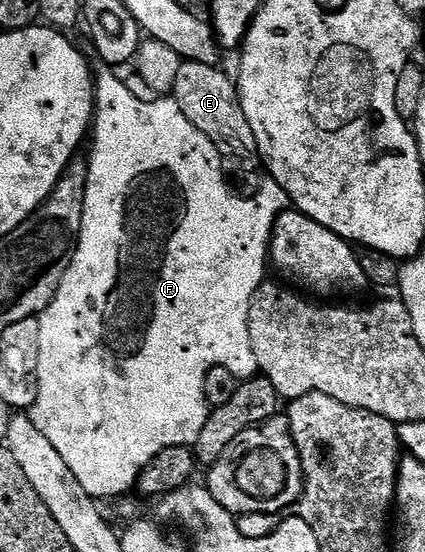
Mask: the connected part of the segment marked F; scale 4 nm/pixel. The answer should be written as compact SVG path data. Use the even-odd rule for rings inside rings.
M105 70L105 71L103 71L103 72L102 72L102 74L100 74L100 73L98 73L98 74L97 74L97 75L96 75L96 78L95 78L95 113L94 113L94 115L93 115L93 124L92 124L92 127L91 127L91 138L94 138L94 142L93 142L93 155L91 155L91 156L89 156L89 155L88 155L88 158L87 158L87 161L88 161L88 164L89 164L89 179L88 179L88 180L87 180L87 196L86 196L86 197L85 197L85 203L84 203L84 204L83 204L83 228L82 228L82 229L81 229L81 235L80 235L80 236L79 236L79 244L78 244L78 245L77 245L77 251L76 251L76 252L75 252L75 256L74 256L74 257L73 257L73 259L72 259L72 260L71 260L71 264L70 264L70 265L69 265L69 267L68 267L68 268L67 268L67 272L66 272L66 273L65 273L65 275L64 275L64 276L63 276L63 280L62 280L62 281L61 281L61 283L60 283L60 284L59 284L59 292L58 292L58 293L57 293L57 295L56 295L56 296L55 296L55 300L51 300L51 304L50 304L50 305L49 305L49 306L48 306L48 307L47 307L47 308L46 308L46 310L44 310L44 312L42 312L42 314L41 314L41 315L39 315L39 368L38 368L38 369L37 369L37 399L36 399L36 400L35 400L35 404L34 404L34 405L33 405L33 406L31 406L31 407L29 407L29 409L28 409L28 411L27 411L27 413L28 413L28 416L29 416L29 418L30 418L30 419L31 419L31 421L33 421L33 423L34 423L34 424L35 424L35 428L39 428L39 432L43 432L43 436L47 436L47 440L51 440L51 445L52 445L52 446L53 446L53 447L55 447L55 452L59 452L59 456L63 456L63 460L64 460L64 461L65 461L65 462L66 462L66 464L67 464L67 468L71 468L71 473L72 473L72 474L73 474L73 475L75 475L75 480L79 480L79 484L83 484L83 492L87 492L87 493L88 493L88 494L90 494L90 495L91 495L91 497L92 497L92 498L93 498L93 499L94 499L94 500L102 500L102 499L101 499L101 498L117 498L117 497L119 497L119 496L120 496L120 494L125 494L125 493L127 493L127 492L128 492L128 490L130 490L130 491L132 491L132 490L133 490L133 489L134 489L134 487L136 487L136 485L137 485L137 478L138 478L138 477L139 477L139 476L140 476L140 474L141 474L141 470L142 470L142 469L143 469L143 468L147 468L147 464L151 464L151 460L155 460L155 459L156 459L156 458L157 458L157 457L158 457L158 456L159 456L159 452L163 452L163 448L175 448L175 447L176 447L176 446L188 446L188 447L192 447L192 446L193 446L193 445L194 445L194 444L195 444L195 443L197 443L197 441L198 441L198 440L199 440L199 432L203 432L203 424L207 424L207 420L208 420L208 419L209 419L209 416L210 416L210 413L211 413L211 407L210 407L210 405L209 405L209 402L208 402L208 400L207 400L207 399L205 399L205 393L204 393L204 392L203 392L203 380L207 380L207 372L211 372L211 368L215 368L215 367L216 367L216 366L222 366L222 367L223 367L223 368L227 368L227 372L235 372L235 376L236 376L236 377L237 377L237 379L238 379L238 380L244 380L244 379L247 379L247 378L252 378L252 377L254 377L254 375L256 375L256 374L257 374L257 373L258 373L258 368L257 368L257 361L256 361L256 360L255 360L255 352L254 352L254 351L253 351L253 349L252 349L252 348L251 348L251 332L250 332L250 331L249 331L249 309L250 309L250 308L251 308L251 300L252 300L252 299L253 299L253 297L254 297L254 296L255 296L255 292L256 292L256 291L257 291L257 290L258 290L258 288L260 288L260 286L261 286L261 283L262 283L262 282L264 282L264 281L266 281L266 278L267 278L267 274L265 274L265 266L266 266L266 270L267 270L267 263L268 263L268 262L269 262L269 261L270 261L270 257L269 257L269 242L270 242L270 241L271 241L271 240L272 240L272 238L273 238L273 225L275 225L275 223L277 223L277 218L278 218L278 217L279 217L279 216L280 216L280 215L281 215L281 213L282 213L282 212L284 212L284 211L286 211L286 210L288 210L288 209L290 209L290 206L291 206L291 203L290 203L290 200L289 200L289 197L288 197L288 196L287 196L287 192L283 192L283 188L282 188L282 187L281 187L281 186L280 186L280 184L278 184L278 182L275 182L275 181L272 181L272 180L265 180L265 183L263 183L263 184L262 184L262 186L261 186L261 187L259 187L259 188L258 188L258 190L257 190L257 195L255 195L255 196L254 196L254 198L236 198L236 196L235 196L235 195L233 195L233 194L232 194L232 192L231 192L231 191L229 191L229 186L228 186L228 184L227 184L227 183L225 183L225 170L224 170L224 168L223 168L223 167L221 167L221 165L223 165L223 159L222 159L222 156L221 156L221 154L220 154L220 152L218 152L218 151L217 151L217 149L216 149L216 148L215 148L215 144L211 144L211 140L207 140L207 136L203 136L203 132L199 132L199 128L195 128L195 124L191 124L191 120L187 120L187 116L183 116L183 112L182 112L182 111L181 111L181 109L180 109L180 108L179 108L179 104L178 104L178 103L177 103L177 101L175 101L175 99L173 99L173 98L172 98L172 96L153 96L153 97L150 97L150 99L151 99L151 100L150 100L150 102L144 102L144 100L143 100L143 99L141 99L141 98L136 98L136 96L135 96L135 95L133 95L133 94L132 94L132 92L131 92L131 91L129 91L129 90L128 90L128 88L127 88L127 87L125 87L125 86L124 86L124 84L123 84L123 83L121 83L121 82L120 82L120 80L119 80L119 79L117 79L117 78L116 78L116 76L115 76L115 75L113 75L113 74L112 74L112 72L111 72L111 71L109 71L109 70Z

